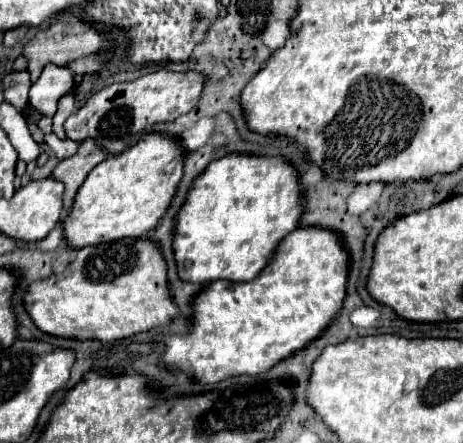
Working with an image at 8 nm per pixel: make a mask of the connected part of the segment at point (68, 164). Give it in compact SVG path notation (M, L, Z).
M85 140L79 144L77 154L73 154L71 158L61 160L55 170L53 170L53 178L65 184L65 192L63 192L63 208L69 210L73 206L75 194L79 190L79 186L83 184L83 180L87 178L87 174L107 158L109 154L103 152L95 140Z

